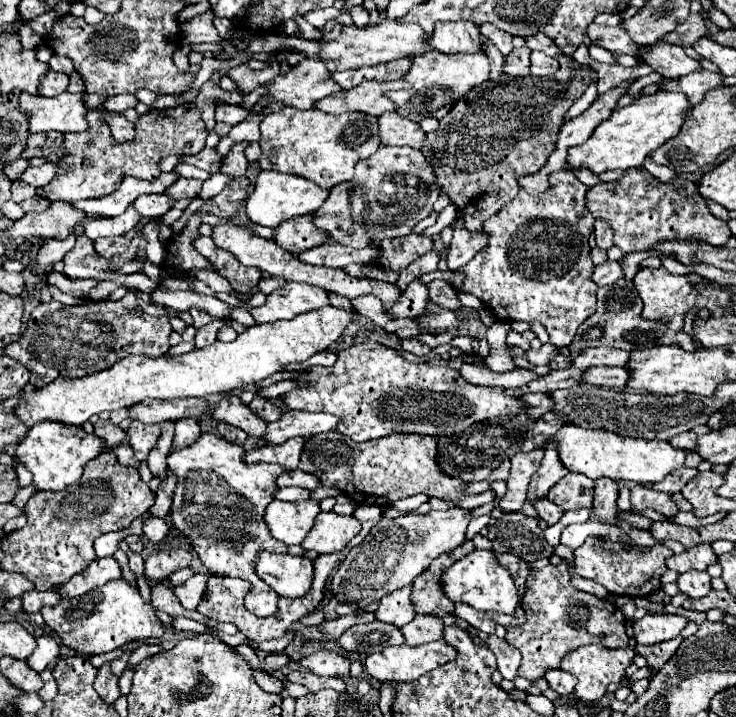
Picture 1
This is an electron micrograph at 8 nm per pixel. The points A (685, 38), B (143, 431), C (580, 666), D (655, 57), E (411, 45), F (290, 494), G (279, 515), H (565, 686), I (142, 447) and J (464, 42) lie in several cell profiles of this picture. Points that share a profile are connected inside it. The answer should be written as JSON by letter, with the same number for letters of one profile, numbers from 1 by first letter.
{"A":1,"B":2,"C":3,"D":4,"E":5,"F":6,"G":7,"H":8,"I":2,"J":9}

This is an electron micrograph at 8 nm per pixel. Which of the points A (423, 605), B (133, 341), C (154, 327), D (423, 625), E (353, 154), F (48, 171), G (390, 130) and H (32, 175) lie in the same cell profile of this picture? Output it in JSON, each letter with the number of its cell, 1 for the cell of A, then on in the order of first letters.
{"A":1,"B":2,"C":2,"D":3,"E":4,"F":5,"G":6,"H":5}

